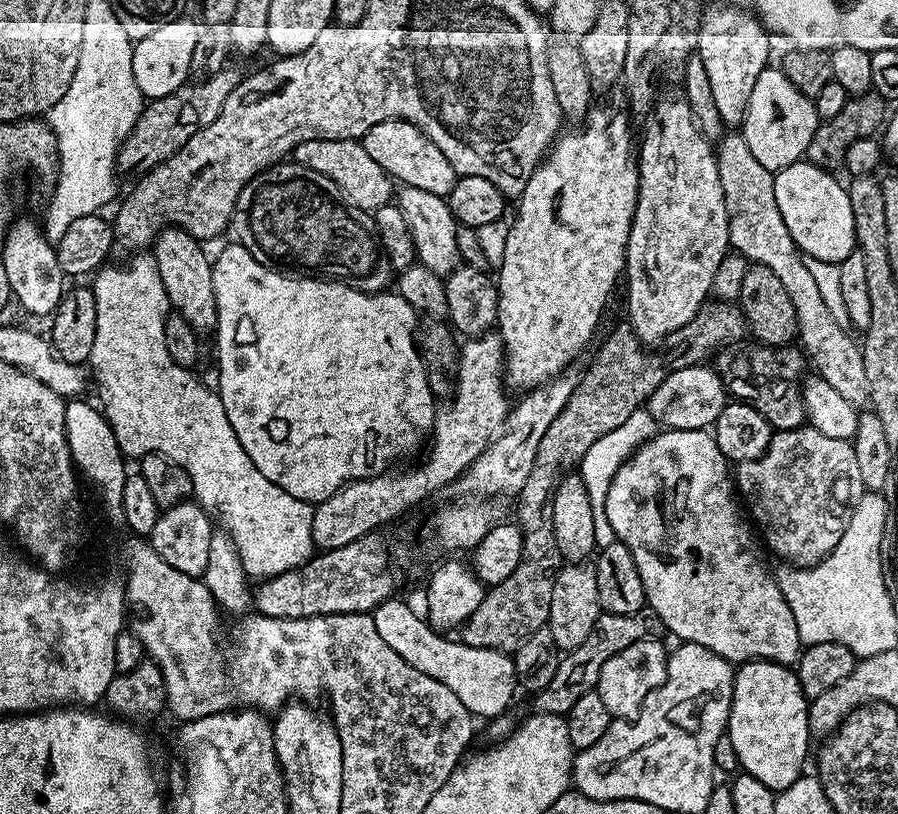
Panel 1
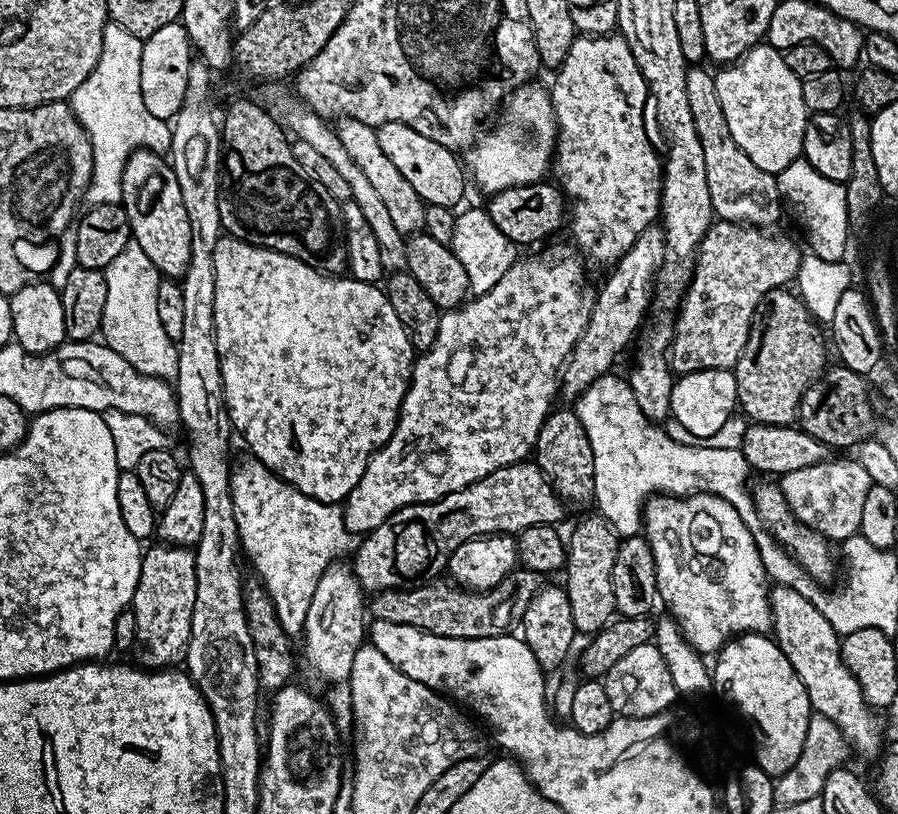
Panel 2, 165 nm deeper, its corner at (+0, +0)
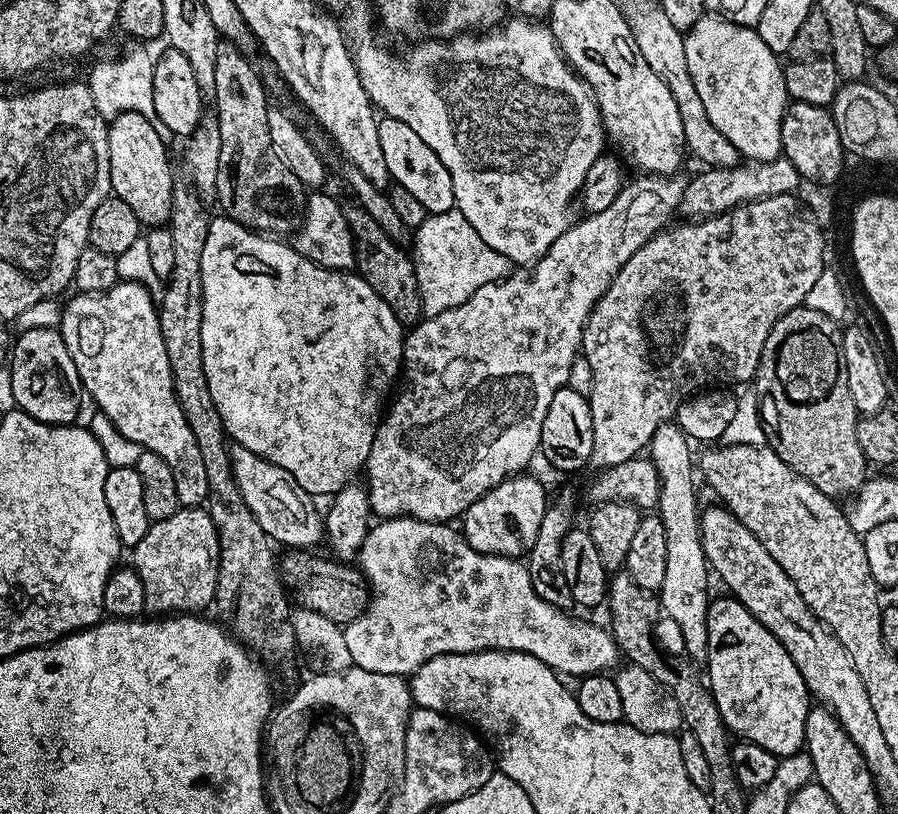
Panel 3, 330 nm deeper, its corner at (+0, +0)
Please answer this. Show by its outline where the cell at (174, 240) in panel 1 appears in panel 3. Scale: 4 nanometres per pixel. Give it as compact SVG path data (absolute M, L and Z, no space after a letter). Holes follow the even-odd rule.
M121 112L108 124L111 195L117 196L144 226L167 225L172 213L172 168L168 165L168 147L155 123L137 112Z

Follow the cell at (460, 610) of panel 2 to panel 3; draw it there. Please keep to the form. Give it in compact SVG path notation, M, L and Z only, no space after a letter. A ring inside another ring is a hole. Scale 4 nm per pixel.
M288 550L278 560L280 581L305 612L317 612L338 625L346 625L363 614L368 607L370 589L355 567L335 564L324 556L315 556L312 550Z

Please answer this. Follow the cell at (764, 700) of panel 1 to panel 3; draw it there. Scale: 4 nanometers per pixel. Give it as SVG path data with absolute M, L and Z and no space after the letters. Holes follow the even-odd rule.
M713 599L708 605L708 659L706 661L706 667L708 667L706 680L712 689L714 702L724 719L724 726L729 733L736 735L737 732L740 735L737 737L741 741L762 746L762 750L770 750L770 754L774 754L778 758L793 756L795 752L804 748L804 727L806 726L806 714L810 707L810 693L806 682L802 678L802 674L798 674L798 666L794 666L794 658L790 658L790 654L786 654L782 642L778 642L778 638L774 638L774 634L770 634L770 630L766 630L766 626L762 626L762 622L758 622L758 618L754 618L754 614L750 614L750 610L746 610L746 606L742 606L739 600L727 599Z

